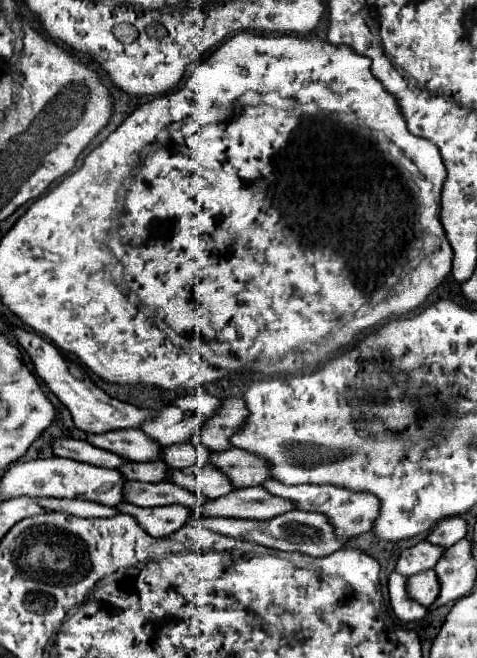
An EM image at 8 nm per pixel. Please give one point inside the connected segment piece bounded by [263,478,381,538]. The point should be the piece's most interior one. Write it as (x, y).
(353, 513)

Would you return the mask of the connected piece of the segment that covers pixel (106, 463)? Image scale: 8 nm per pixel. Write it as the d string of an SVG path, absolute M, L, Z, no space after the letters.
M61 438L61 440L55 440L53 442L53 452L55 456L61 456L61 458L71 458L71 460L77 460L77 462L87 462L87 464L93 464L93 466L103 466L103 468L115 468L119 470L121 466L117 464L127 464L129 460L113 454L113 452L107 452L103 448L97 448L89 442L83 442L83 440L73 440L73 438Z

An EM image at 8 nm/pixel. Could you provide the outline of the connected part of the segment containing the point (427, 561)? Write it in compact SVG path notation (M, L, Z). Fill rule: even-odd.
M423 540L423 542L419 542L419 544L401 552L395 570L403 576L413 576L417 572L431 570L431 568L435 568L435 564L443 556L443 552L445 552L443 546L437 546L437 544L431 544L431 542Z

